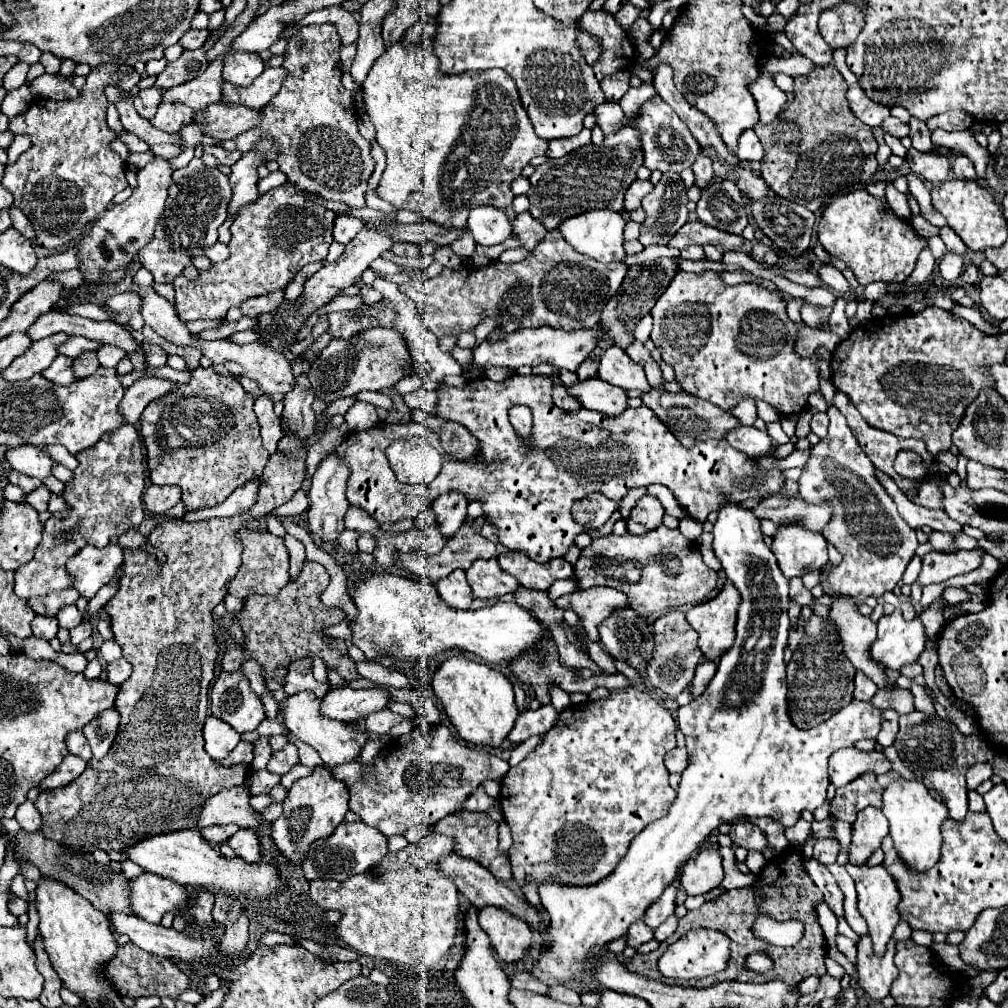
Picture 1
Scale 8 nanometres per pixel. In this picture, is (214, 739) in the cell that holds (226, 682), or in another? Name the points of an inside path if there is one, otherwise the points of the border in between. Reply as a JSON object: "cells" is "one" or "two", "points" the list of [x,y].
{"cells":"two","points":[[209,714],[213,714],[213,717],[228,723],[240,734]]}

